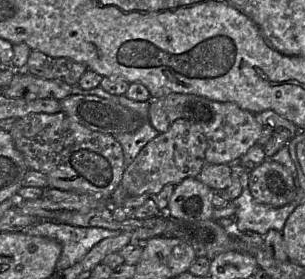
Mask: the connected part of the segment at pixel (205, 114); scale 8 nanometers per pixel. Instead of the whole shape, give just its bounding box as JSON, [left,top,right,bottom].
[149,93,263,164]

